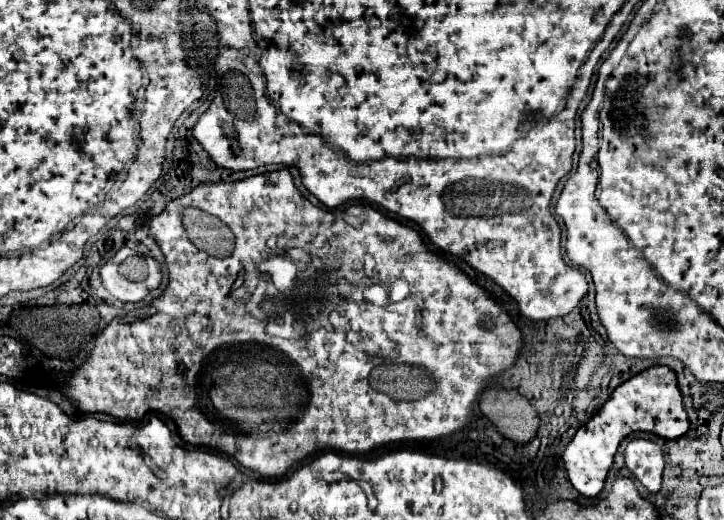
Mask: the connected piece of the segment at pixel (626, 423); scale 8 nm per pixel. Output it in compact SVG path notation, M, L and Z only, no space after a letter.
M652 366L620 384L594 418L576 432L562 454L568 480L582 496L594 498L604 486L618 444L628 434L646 430L662 438L680 438L688 432L688 426L690 422L682 406L682 394L676 386L676 374L668 366Z

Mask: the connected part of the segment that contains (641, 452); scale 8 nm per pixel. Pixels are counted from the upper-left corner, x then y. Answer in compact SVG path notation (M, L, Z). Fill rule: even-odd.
M630 440L626 448L626 466L628 470L650 490L658 492L664 470L664 454L658 444L650 440Z

